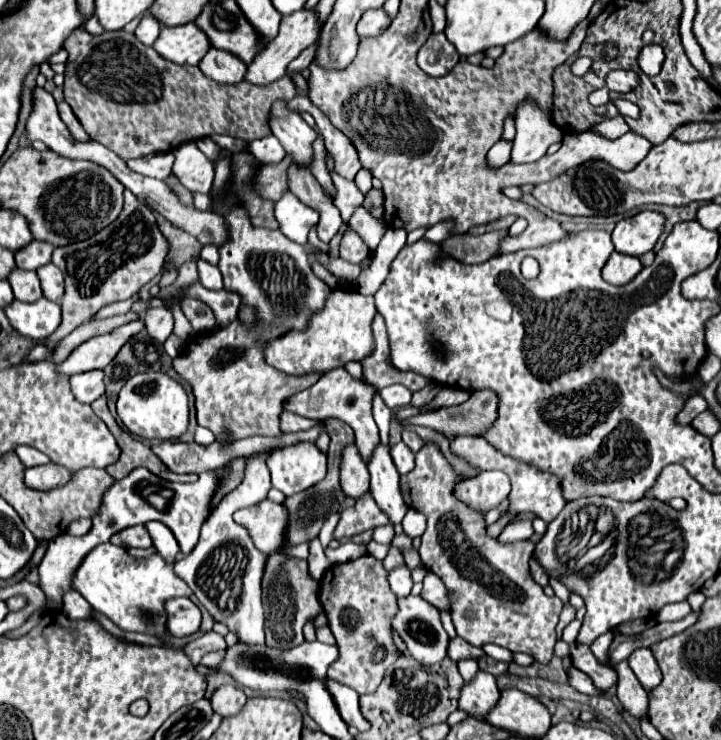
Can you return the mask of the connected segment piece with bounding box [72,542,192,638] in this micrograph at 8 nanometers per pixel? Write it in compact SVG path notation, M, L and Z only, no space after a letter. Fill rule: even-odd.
M112 542L96 546L84 558L72 580L72 588L78 590L96 612L108 616L120 630L150 634L154 638L168 636L164 610L166 600L176 596L192 596L188 584L176 576L172 566L168 566L160 554L138 562L136 558L130 558L124 548L114 546Z

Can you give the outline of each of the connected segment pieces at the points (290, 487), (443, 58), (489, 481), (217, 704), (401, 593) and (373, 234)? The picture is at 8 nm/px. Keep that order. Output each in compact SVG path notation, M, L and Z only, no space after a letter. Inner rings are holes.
M300 442L276 450L272 458L268 458L268 470L272 486L286 496L294 496L324 480L326 454L322 454L312 442Z
M432 34L418 52L418 66L428 76L446 76L460 60L446 34Z
M500 470L492 472L480 472L468 480L462 480L456 484L456 498L462 500L468 508L474 508L478 512L488 512L496 508L510 492L508 476Z
M222 686L212 696L212 708L222 718L230 718L232 714L238 714L244 708L246 694L238 686Z
M402 566L402 568L396 568L390 572L388 576L390 580L390 586L392 586L392 592L398 596L398 598L404 598L410 594L414 582L412 582L412 576L410 576L410 568Z
M358 208L356 212L354 212L354 216L350 218L350 226L352 226L352 230L356 230L358 234L360 234L360 238L366 242L366 246L368 248L376 248L378 246L378 242L380 242L380 238L384 236L384 228L380 226L380 222L376 220L376 218L372 218L364 208Z

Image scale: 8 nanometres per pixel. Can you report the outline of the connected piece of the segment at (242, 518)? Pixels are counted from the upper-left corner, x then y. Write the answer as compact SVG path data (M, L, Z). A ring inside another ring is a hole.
M262 500L260 504L254 504L250 508L236 510L234 520L250 530L262 552L272 554L280 550L280 546L284 546L284 538L272 538L272 530L284 534L284 530L288 528L288 510L284 510L284 504Z

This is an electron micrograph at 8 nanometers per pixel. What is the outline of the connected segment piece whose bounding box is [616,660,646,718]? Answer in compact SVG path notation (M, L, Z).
M620 662L616 666L618 670L618 700L626 706L626 710L636 716L636 718L642 718L646 714L646 704L644 704L644 688L640 686L640 682L634 678L634 676L628 676L632 674L628 662Z

